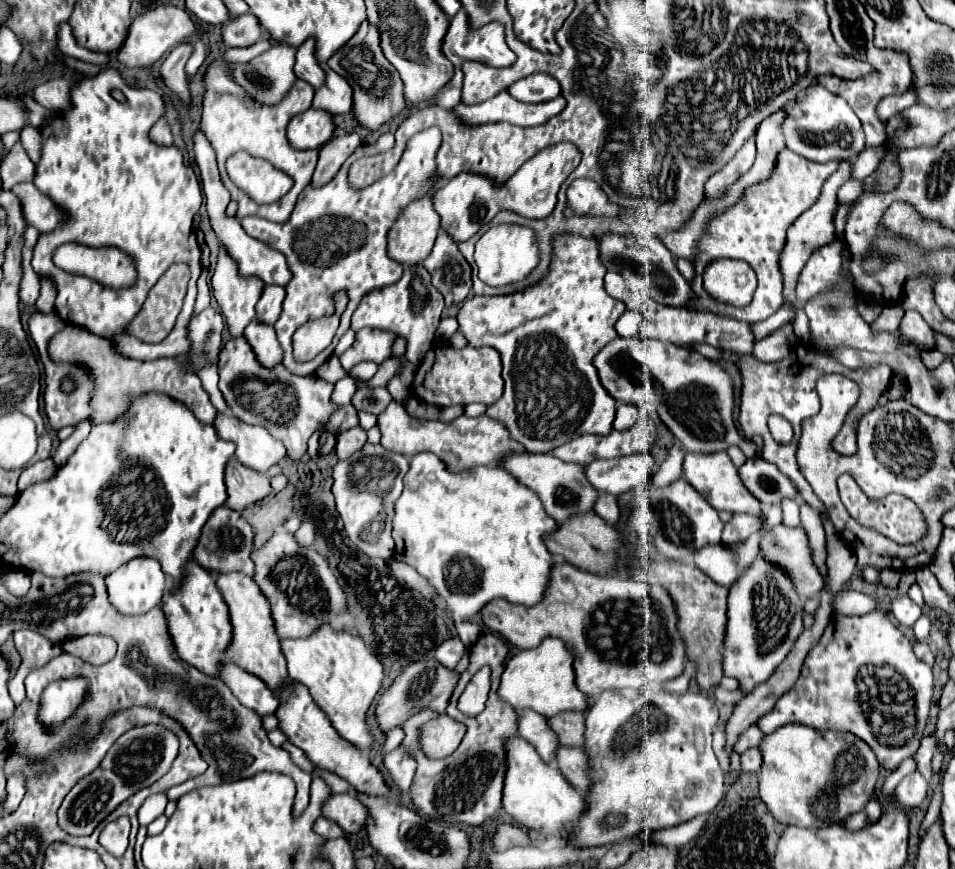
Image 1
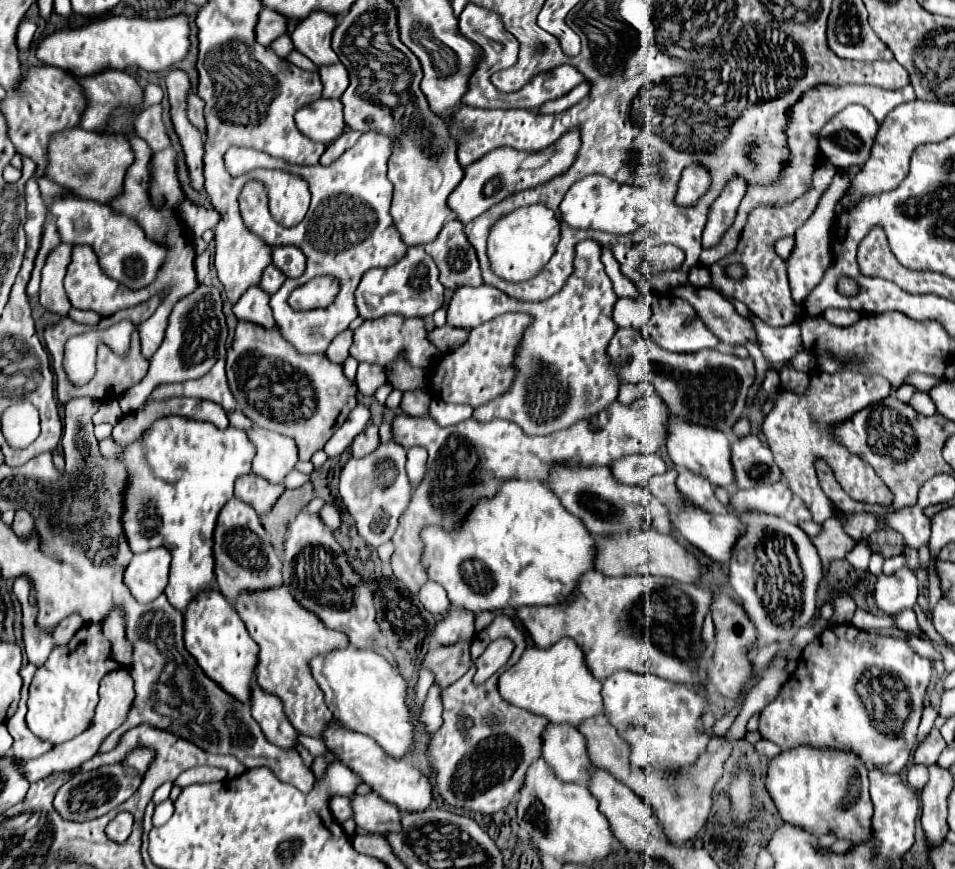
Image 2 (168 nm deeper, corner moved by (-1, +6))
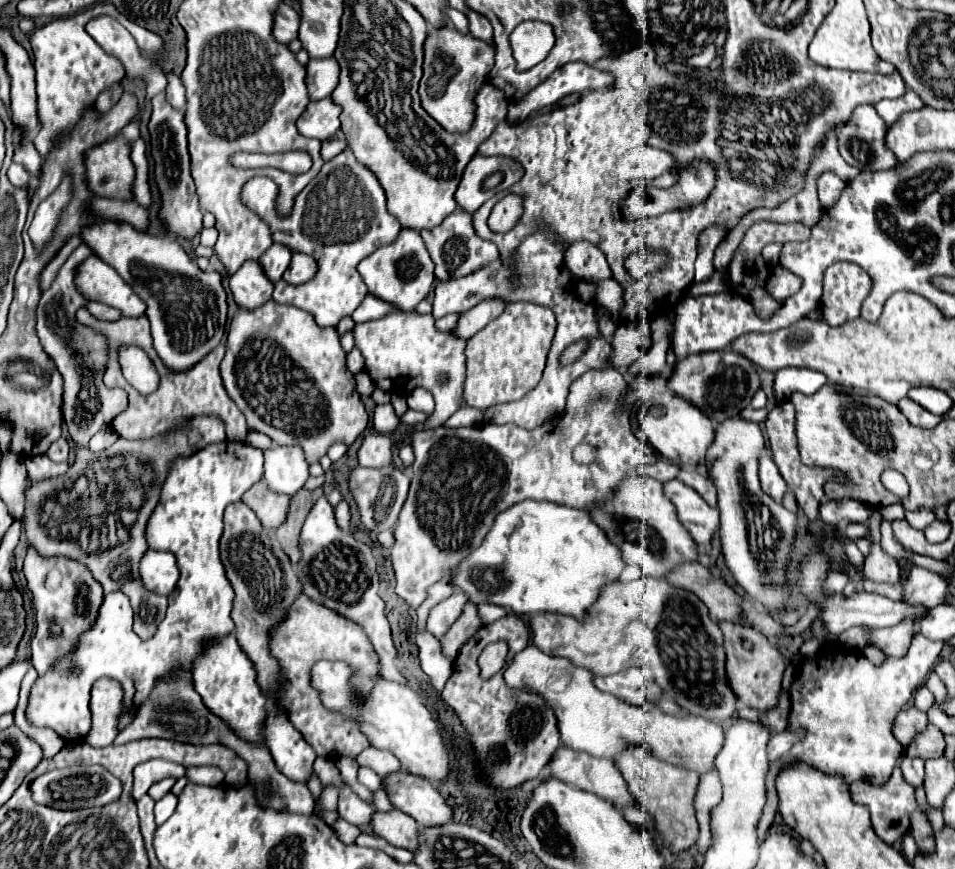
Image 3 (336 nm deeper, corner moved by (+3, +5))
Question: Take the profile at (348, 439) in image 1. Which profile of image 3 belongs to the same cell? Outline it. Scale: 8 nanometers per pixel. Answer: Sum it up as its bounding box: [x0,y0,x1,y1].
[358,432,394,468]

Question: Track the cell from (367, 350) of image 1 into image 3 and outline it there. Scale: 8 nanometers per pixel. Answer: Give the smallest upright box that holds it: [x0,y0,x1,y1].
[354,312,466,428]

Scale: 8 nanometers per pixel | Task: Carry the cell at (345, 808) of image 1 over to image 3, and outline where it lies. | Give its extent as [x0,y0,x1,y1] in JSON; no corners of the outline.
[372,810,418,852]

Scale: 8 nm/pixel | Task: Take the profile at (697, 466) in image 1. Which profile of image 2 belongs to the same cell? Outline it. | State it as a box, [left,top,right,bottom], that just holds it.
[666,419,734,489]

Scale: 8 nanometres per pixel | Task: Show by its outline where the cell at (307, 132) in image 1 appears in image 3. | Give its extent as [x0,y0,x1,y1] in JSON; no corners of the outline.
[298,98,342,140]

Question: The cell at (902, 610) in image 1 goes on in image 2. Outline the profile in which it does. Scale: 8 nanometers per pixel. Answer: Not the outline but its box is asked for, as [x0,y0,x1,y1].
[874,569,918,615]

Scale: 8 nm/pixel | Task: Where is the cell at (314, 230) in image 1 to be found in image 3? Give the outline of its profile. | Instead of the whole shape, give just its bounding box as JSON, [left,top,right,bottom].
[242,148,400,326]

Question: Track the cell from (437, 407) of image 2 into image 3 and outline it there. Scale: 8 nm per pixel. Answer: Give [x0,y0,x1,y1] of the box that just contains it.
[400,410,428,426]

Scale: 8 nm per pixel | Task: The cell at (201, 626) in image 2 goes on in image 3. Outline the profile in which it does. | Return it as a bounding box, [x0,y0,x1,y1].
[194,634,268,744]

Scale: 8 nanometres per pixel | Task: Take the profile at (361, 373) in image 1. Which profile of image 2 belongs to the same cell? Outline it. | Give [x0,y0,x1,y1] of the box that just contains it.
[356,363,386,395]

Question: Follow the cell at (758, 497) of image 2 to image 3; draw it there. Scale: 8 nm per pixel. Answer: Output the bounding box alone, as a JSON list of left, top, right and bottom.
[758,450,788,502]

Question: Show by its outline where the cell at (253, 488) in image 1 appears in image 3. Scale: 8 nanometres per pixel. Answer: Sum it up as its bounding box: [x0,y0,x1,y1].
[242,480,290,530]

